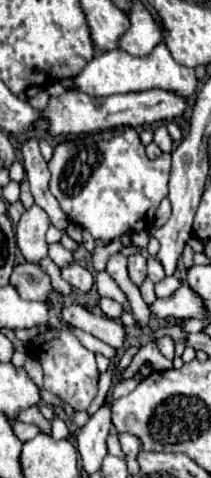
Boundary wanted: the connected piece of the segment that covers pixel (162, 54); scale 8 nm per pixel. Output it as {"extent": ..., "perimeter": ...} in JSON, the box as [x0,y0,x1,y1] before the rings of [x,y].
{"extent":[73,43,195,97],"perimeter":[[[159,43],[151,55],[147,57],[133,57],[127,51],[107,51],[97,55],[81,75],[73,79],[75,89],[87,93],[87,95],[115,95],[115,93],[131,93],[131,91],[149,91],[149,89],[163,89],[171,91],[179,97],[191,97],[195,93],[195,71],[179,65],[165,43]]]}

